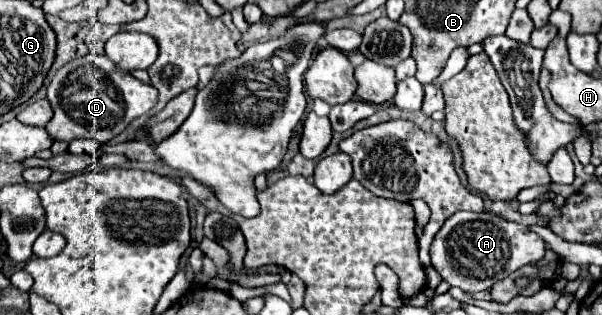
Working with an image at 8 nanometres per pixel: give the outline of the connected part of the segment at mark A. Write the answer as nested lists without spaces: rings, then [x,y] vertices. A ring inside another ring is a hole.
[[[457,211],[437,233],[431,245],[431,265],[453,287],[465,293],[487,291],[493,283],[505,279],[523,265],[537,263],[545,257],[547,243],[529,227],[511,223],[491,211]]]

